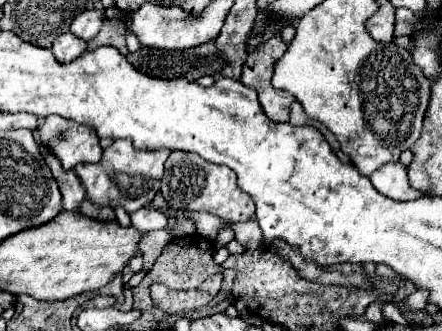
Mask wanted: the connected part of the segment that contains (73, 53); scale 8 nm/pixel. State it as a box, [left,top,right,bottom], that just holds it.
[50,33,86,63]

